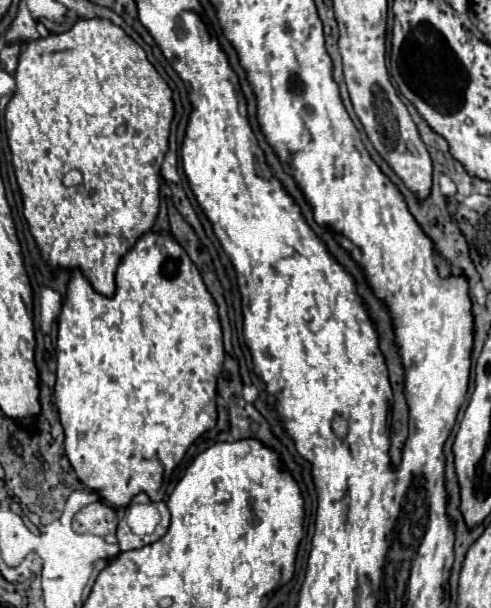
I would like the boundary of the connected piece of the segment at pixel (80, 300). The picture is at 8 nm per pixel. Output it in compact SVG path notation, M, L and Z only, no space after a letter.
M148 231L136 247L132 247L124 259L120 261L120 267L116 271L116 293L112 297L100 295L94 291L90 281L82 275L80 269L72 271L68 289L66 289L66 299L62 305L62 313L58 319L58 341L56 341L56 355L58 355L58 369L56 369L56 389L54 389L54 399L58 405L60 421L66 431L66 457L76 471L76 477L84 483L84 487L98 491L98 495L106 501L112 503L114 507L126 507L130 499L138 493L148 493L152 501L162 501L166 493L166 477L170 481L170 475L174 467L182 461L184 453L188 447L208 429L216 425L216 379L222 371L224 363L224 343L222 343L222 329L220 329L220 319L218 319L218 307L210 295L210 291L204 285L204 279L198 271L198 267L190 261L186 251L176 243L172 235L162 235Z

